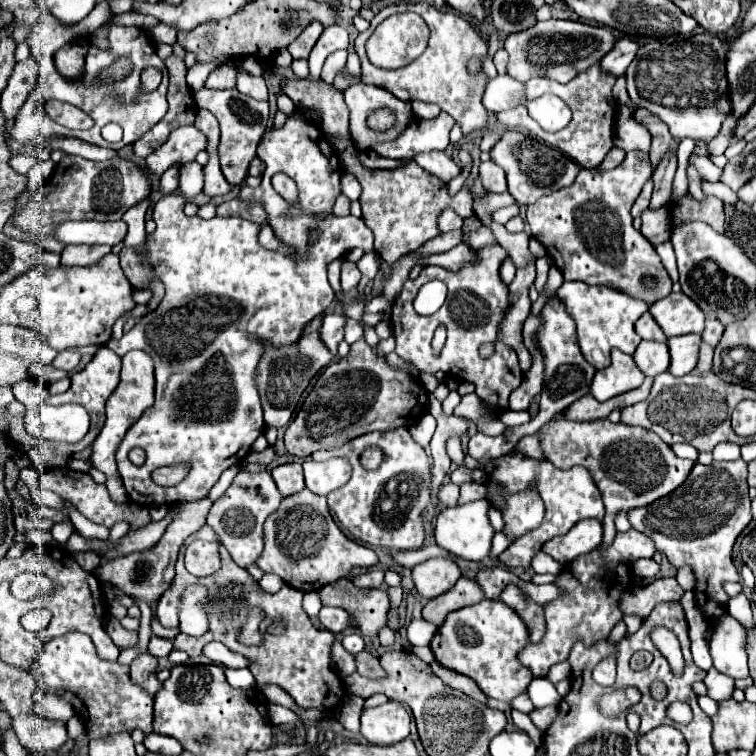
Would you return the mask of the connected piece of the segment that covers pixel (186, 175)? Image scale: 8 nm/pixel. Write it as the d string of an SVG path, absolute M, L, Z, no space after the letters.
M187 162L181 168L181 180L179 180L179 190L187 198L195 198L203 190L203 166L193 162Z

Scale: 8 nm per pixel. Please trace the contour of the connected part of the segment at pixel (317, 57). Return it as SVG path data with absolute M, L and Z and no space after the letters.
M333 24L333 26L325 28L321 38L317 40L317 44L313 46L313 50L309 54L309 76L311 78L319 78L325 58L331 52L335 52L339 48L347 48L347 46L349 46L349 32L347 32L347 28L343 28L339 24Z

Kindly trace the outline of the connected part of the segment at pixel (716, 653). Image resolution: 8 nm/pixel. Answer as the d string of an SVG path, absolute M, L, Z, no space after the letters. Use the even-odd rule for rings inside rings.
M724 616L711 632L711 656L719 672L731 678L747 678L747 650L745 628L731 616Z

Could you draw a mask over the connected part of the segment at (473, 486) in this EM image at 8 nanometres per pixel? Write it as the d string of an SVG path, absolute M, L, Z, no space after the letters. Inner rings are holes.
M471 482L471 484L461 486L459 504L467 504L467 502L473 502L473 500L479 500L479 498L485 498L485 486L483 484Z

